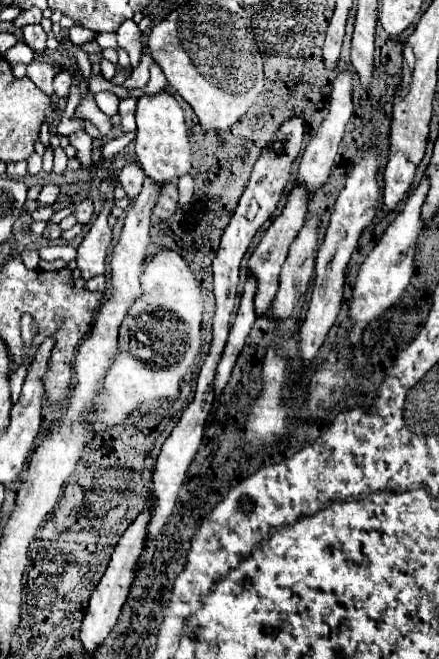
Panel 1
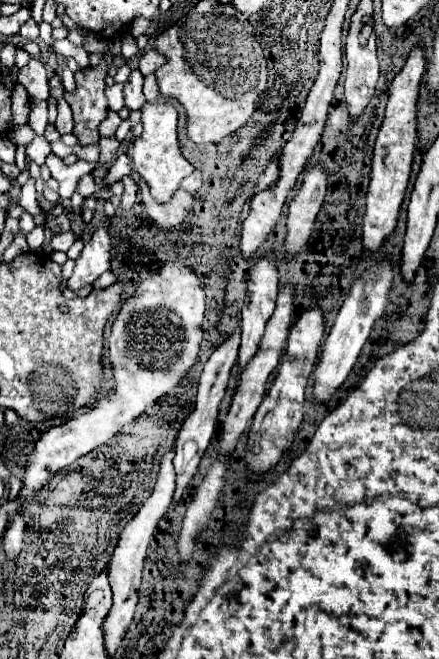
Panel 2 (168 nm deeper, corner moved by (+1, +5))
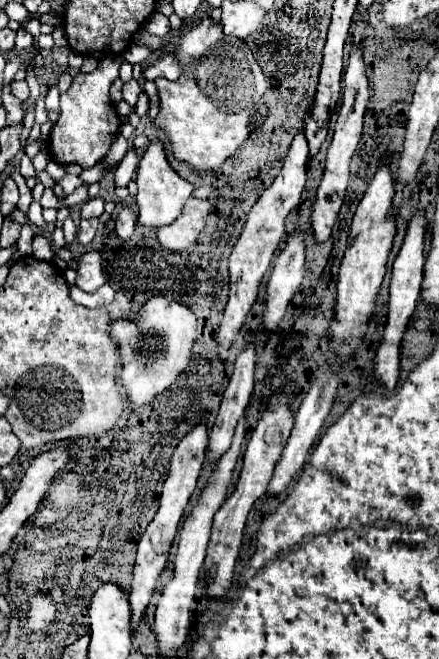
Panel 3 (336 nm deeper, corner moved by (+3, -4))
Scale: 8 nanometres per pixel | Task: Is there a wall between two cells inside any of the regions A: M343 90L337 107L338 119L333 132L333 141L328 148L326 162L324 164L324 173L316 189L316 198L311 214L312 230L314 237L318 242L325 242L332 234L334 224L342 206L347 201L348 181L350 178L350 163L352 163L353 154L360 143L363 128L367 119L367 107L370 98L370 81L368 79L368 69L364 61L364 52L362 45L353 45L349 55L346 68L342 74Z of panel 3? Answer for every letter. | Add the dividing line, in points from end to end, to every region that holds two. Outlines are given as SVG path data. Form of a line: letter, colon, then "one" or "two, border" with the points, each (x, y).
A: one

